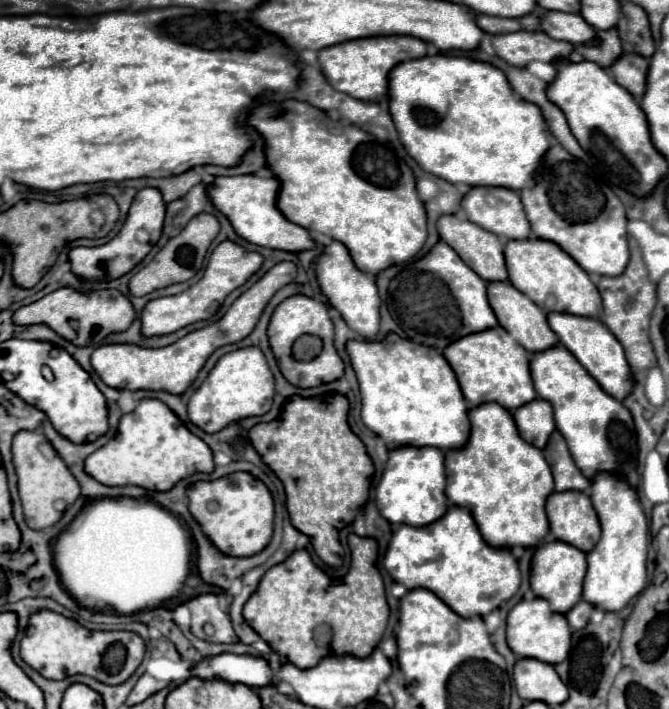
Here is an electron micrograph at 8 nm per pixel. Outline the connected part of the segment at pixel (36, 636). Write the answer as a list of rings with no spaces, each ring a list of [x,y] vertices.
[[[42,609],[30,615],[26,637],[20,643],[20,655],[46,679],[64,679],[82,673],[108,685],[120,685],[142,663],[144,641],[132,631],[88,631],[74,619]]]

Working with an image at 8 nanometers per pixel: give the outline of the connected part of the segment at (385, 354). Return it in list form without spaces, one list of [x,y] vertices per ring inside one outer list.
[[[398,335],[384,341],[350,341],[346,345],[362,395],[362,421],[382,437],[388,449],[436,447],[462,449],[470,437],[468,403],[448,361],[424,345]]]

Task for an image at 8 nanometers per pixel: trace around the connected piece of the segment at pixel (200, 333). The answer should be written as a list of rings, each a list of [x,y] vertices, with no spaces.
[[[280,261],[276,263],[260,281],[256,281],[250,289],[246,289],[226,311],[226,315],[220,321],[214,321],[202,329],[196,329],[188,333],[186,337],[178,339],[172,345],[158,347],[158,349],[148,349],[132,343],[122,343],[122,345],[100,345],[92,353],[92,367],[96,373],[102,377],[102,381],[114,389],[152,389],[152,391],[170,391],[174,395],[184,393],[184,389],[196,379],[198,371],[204,367],[206,359],[222,345],[226,343],[236,343],[250,335],[254,325],[258,323],[266,303],[270,297],[284,285],[288,285],[296,277],[296,265],[292,261]]]

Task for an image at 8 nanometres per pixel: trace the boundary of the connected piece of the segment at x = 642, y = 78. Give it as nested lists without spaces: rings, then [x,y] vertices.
[[[624,53],[612,67],[612,77],[618,85],[622,85],[634,99],[642,99],[646,91],[646,75],[648,75],[650,61],[638,53]]]

